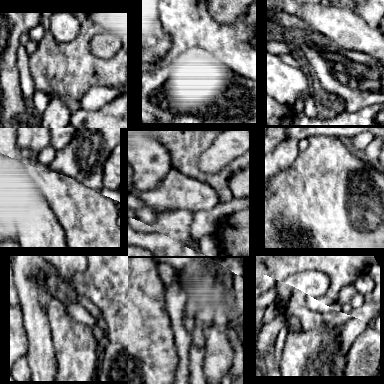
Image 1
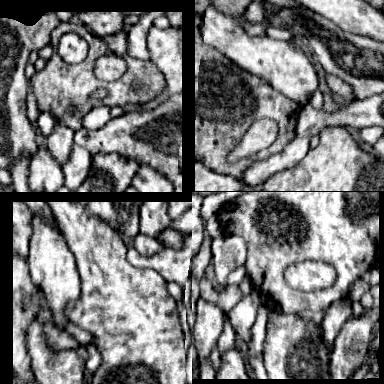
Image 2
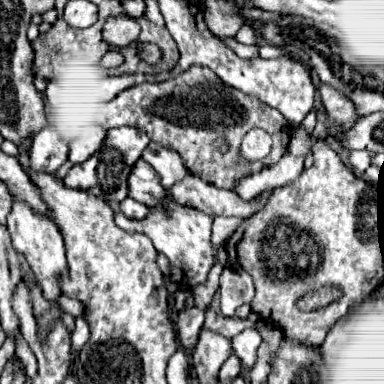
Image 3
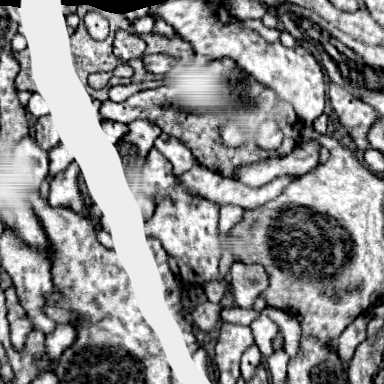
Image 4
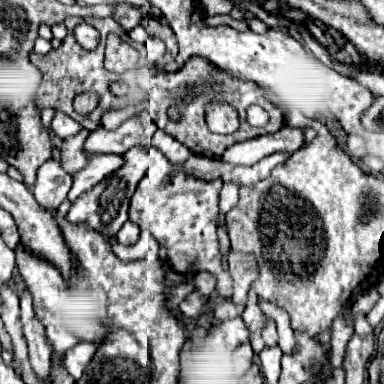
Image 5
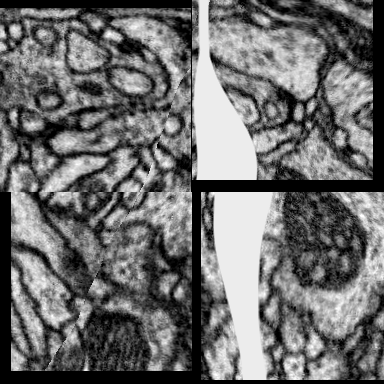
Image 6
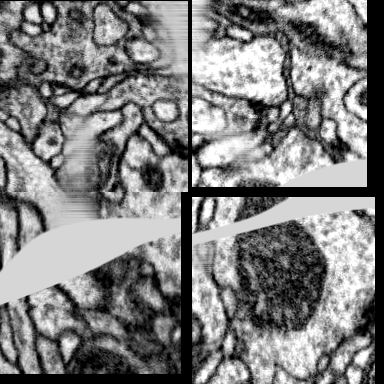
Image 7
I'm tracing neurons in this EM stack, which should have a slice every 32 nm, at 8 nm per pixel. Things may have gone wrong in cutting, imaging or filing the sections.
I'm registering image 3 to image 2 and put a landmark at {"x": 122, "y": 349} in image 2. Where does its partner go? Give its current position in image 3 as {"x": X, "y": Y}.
{"x": 106, "y": 323}

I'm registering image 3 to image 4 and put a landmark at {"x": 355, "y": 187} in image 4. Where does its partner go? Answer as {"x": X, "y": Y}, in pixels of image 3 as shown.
{"x": 332, "y": 190}

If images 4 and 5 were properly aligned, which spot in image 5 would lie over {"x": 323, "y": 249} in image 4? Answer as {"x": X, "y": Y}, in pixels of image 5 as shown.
{"x": 300, "y": 239}

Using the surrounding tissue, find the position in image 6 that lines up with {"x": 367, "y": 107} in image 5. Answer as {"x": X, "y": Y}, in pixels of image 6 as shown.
{"x": 364, "y": 103}

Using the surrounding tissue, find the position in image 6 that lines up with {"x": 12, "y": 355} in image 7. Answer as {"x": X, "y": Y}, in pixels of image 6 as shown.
{"x": 22, "y": 345}

